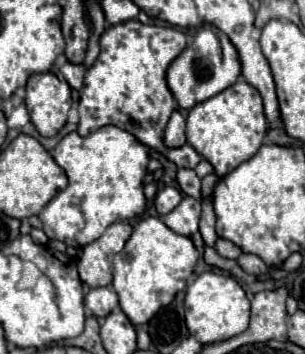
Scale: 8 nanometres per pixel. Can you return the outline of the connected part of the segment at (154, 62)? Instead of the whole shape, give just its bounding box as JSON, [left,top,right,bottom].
[78,19,202,169]

